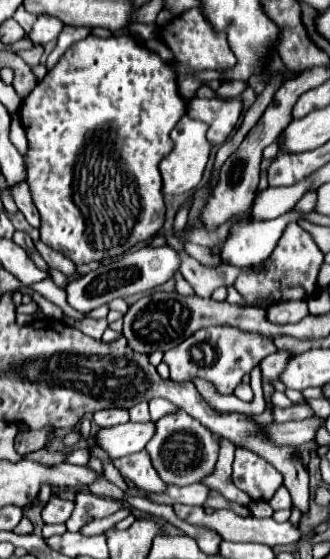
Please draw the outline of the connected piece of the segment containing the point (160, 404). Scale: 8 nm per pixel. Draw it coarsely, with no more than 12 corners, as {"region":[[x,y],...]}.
{"region":[[165,399],[149,401],[151,419],[157,421],[171,409],[177,409]]}

